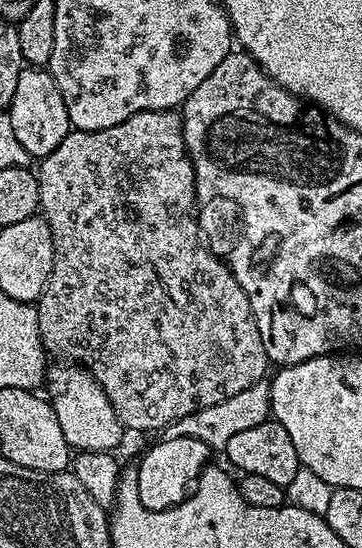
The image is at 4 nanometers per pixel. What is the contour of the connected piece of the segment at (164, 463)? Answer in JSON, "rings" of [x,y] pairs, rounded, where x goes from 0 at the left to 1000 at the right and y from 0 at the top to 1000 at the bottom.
{"rings":[[[522,796],[453,799],[442,805],[445,808],[423,814],[373,852],[381,911],[403,931],[461,931],[494,922],[547,880],[552,865],[580,843],[580,827],[588,827],[577,812]]]}

